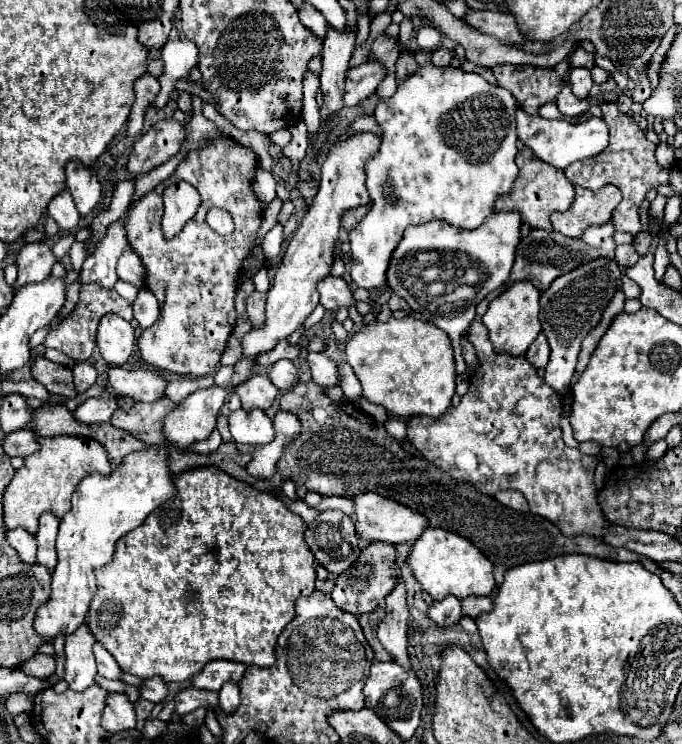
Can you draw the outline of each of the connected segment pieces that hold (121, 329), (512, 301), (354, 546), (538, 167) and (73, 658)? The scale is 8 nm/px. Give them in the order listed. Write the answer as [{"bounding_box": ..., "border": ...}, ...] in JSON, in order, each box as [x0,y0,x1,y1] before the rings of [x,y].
[{"bounding_box":[96,314,134,366],"border":[[[104,314],[98,326],[96,344],[108,366],[122,366],[134,352],[134,330],[118,314]]]},{"bounding_box":[482,280,542,356],"border":[[[522,280],[522,282],[514,282],[504,294],[500,294],[490,302],[488,312],[482,316],[482,322],[486,324],[488,336],[498,354],[520,356],[536,340],[536,336],[542,330],[542,324],[538,320],[538,310],[540,310],[538,298],[540,298],[540,292],[534,288],[534,284]]]},{"bounding_box":[306,510,362,574],"border":[[[326,510],[306,528],[306,544],[316,560],[330,572],[342,574],[362,552],[362,542],[354,536],[350,516],[340,510]]]},{"bounding_box":[494,148,574,232],"border":[[[520,148],[516,154],[516,164],[520,168],[518,178],[512,186],[512,190],[506,196],[500,196],[494,204],[494,210],[514,210],[518,208],[518,212],[522,212],[522,220],[526,224],[530,224],[532,228],[542,228],[546,232],[552,232],[552,224],[550,224],[550,214],[552,212],[566,212],[566,208],[570,208],[572,200],[574,200],[574,186],[568,182],[568,178],[564,176],[562,170],[538,160],[534,156],[534,152],[530,148]]]},{"bounding_box":[64,624,96,692],"border":[[[84,624],[66,636],[66,664],[64,664],[64,680],[70,684],[74,692],[84,692],[90,684],[94,684],[96,676],[96,660],[92,654],[96,638],[90,634],[90,628]]]}]

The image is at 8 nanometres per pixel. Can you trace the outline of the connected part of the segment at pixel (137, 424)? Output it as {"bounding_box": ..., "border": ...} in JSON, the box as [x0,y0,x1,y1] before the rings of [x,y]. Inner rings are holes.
{"bounding_box":[110,398,174,446],"border":[[[162,398],[162,400],[152,402],[152,404],[136,402],[130,412],[116,410],[110,422],[116,428],[122,428],[122,430],[134,434],[140,442],[158,446],[164,440],[164,436],[162,436],[162,420],[172,408],[174,408],[174,404],[168,398]]]}

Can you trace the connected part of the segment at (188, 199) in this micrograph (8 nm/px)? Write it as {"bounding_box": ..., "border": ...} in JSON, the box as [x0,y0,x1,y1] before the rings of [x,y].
{"bounding_box":[162,181,200,238],"border":[[[180,181],[168,186],[163,193],[164,214],[162,232],[166,238],[176,236],[200,206],[198,191],[189,183]]]}

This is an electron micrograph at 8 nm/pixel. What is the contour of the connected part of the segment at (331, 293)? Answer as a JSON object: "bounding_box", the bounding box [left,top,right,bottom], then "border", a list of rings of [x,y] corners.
{"bounding_box":[318,276,356,310],"border":[[[326,276],[324,280],[320,280],[318,292],[320,292],[320,304],[326,310],[338,310],[340,306],[356,304],[348,284],[342,278],[336,278],[336,276]]]}

